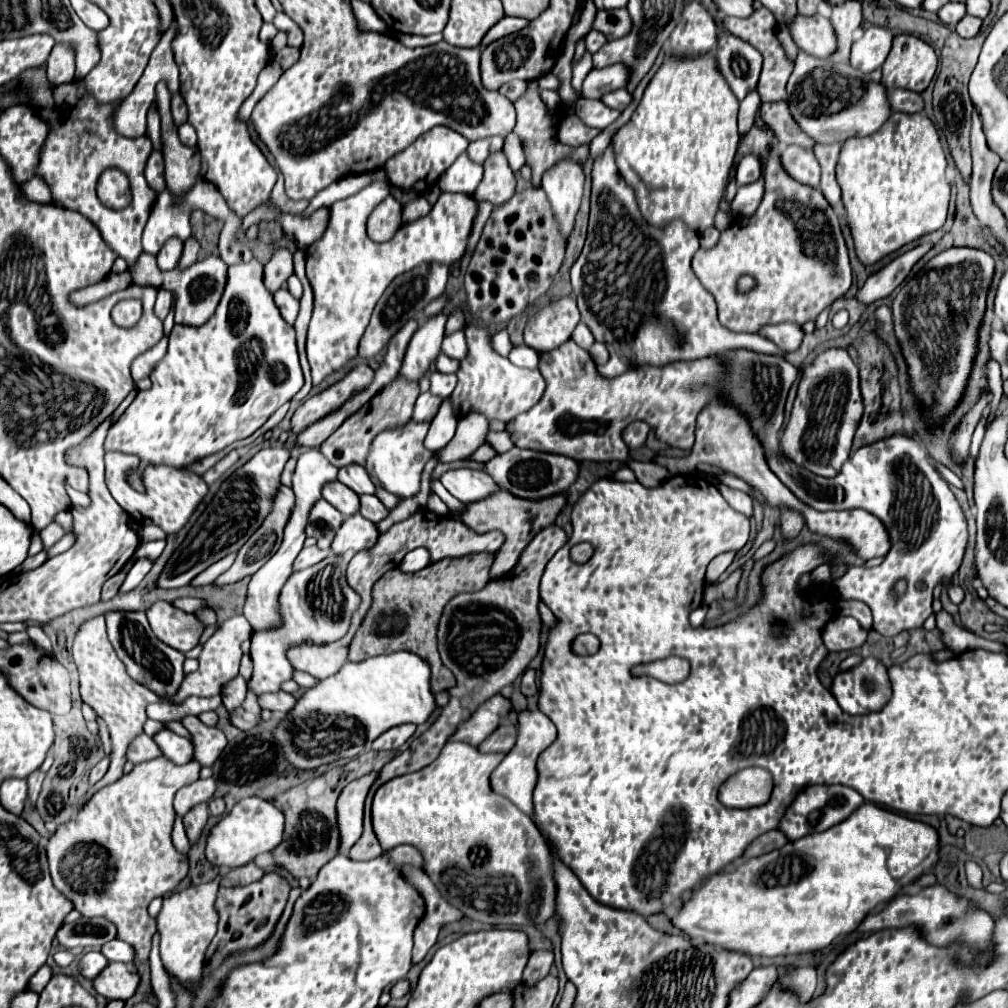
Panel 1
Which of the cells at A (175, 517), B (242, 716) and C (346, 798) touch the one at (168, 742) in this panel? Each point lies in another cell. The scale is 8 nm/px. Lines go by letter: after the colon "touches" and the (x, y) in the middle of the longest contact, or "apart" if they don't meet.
A: apart
B: apart
C: apart

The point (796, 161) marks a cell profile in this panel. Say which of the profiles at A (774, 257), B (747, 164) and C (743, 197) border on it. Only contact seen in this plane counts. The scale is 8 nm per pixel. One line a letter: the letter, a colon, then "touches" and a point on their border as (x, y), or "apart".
A: touches (791, 175)
B: apart
C: apart

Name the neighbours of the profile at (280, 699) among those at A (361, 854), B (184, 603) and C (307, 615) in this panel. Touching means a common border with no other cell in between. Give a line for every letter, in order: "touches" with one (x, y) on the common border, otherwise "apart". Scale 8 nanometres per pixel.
A: apart
B: apart
C: touches (268, 692)

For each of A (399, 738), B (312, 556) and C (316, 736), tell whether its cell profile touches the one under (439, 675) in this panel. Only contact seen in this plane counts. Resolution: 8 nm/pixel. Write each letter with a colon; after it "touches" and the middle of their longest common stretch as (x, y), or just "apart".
A: apart
B: apart
C: touches (401, 651)

